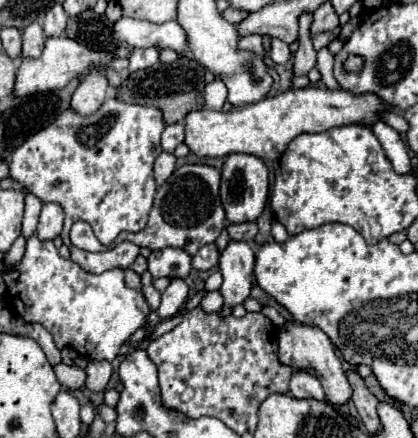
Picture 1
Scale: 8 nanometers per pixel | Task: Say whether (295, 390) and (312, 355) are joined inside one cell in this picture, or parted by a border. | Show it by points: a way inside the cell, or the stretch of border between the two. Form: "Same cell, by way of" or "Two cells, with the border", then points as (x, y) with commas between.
Two cells, with the border (293, 371), (301, 369), (312, 371), (316, 375), (316, 378), (320, 380), (321, 385), (323, 386), (326, 395), (326, 401)

